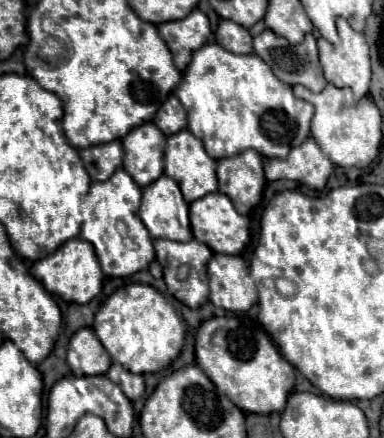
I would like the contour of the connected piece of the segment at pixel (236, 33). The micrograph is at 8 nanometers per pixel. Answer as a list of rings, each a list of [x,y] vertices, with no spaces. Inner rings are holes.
[[[221,20],[219,28],[215,32],[215,40],[225,48],[231,50],[233,54],[251,54],[253,52],[253,38],[247,32],[247,28],[231,22],[231,20]]]

